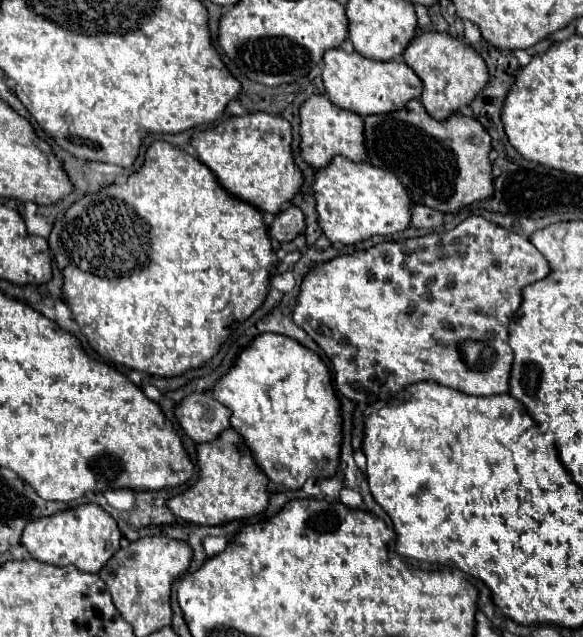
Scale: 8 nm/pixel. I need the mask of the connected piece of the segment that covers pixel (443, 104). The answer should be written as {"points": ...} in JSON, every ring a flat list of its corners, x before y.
{"points":[[423,32,421,36,415,36,403,52,403,62,421,78,423,92,419,102,425,106,427,114,437,120,443,120,461,106,471,104,471,100,489,82,483,58,463,40,453,38,447,32]]}

